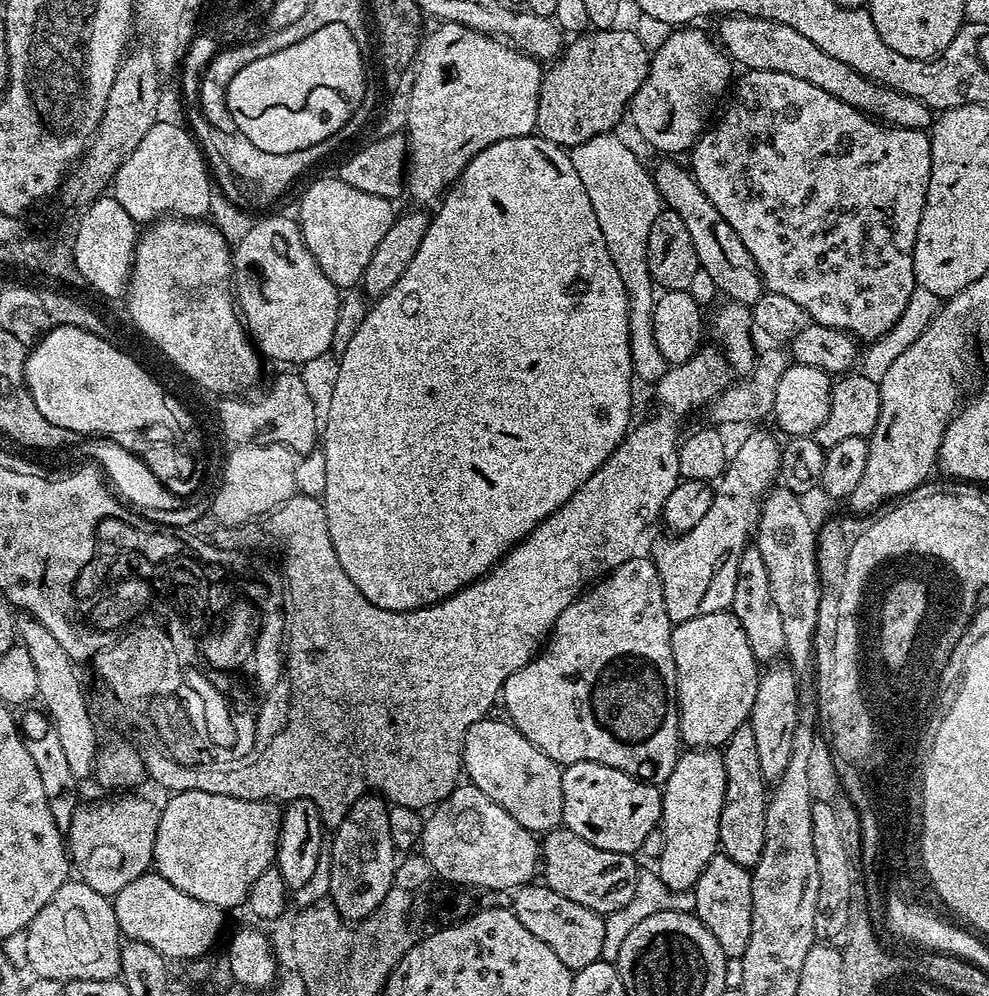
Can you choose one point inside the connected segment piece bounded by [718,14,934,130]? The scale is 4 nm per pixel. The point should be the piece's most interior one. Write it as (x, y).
(760, 44)

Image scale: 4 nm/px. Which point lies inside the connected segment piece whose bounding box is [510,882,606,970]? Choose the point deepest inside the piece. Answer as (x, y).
(576, 934)

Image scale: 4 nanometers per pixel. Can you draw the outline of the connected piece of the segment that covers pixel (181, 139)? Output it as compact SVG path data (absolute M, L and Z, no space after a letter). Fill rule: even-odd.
M158 122L146 130L146 138L134 146L134 154L118 166L110 194L132 220L151 222L170 215L207 217L212 188L214 192L214 180L197 137L187 127Z

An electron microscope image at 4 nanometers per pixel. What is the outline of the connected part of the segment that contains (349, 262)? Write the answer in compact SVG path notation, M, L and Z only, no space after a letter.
M335 175L324 176L305 190L304 197L300 200L300 216L298 215L300 233L306 246L314 254L318 266L322 266L326 278L330 278L330 282L334 282L337 288L355 289L363 281L366 266L370 266L370 258L374 258L374 250L378 250L378 242L382 242L386 230L390 230L390 226L396 221L398 212L392 207L393 201L378 194L354 190L354 186L342 182Z

